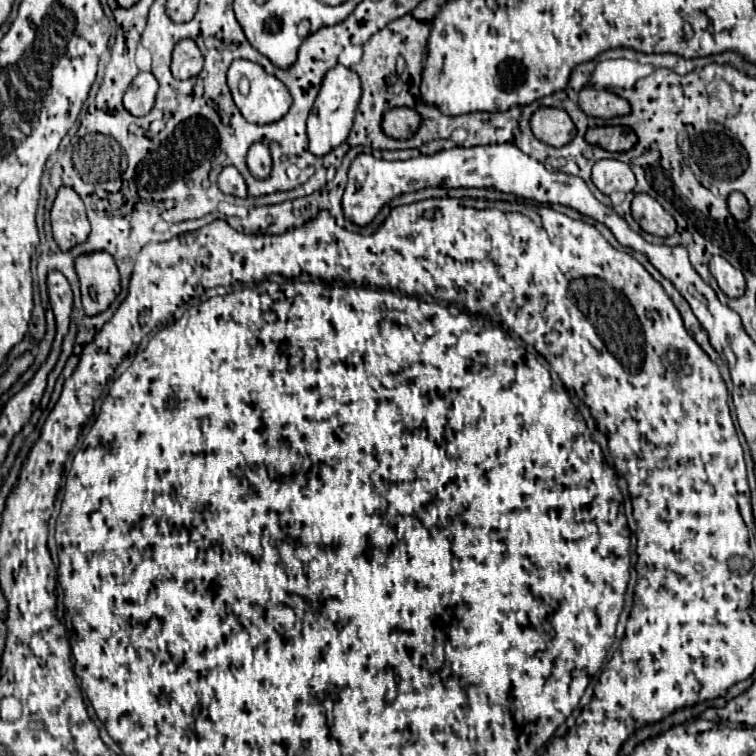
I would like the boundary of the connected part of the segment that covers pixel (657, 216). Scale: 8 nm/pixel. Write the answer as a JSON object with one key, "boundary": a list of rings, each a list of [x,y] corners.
{"boundary":[[[636,194],[632,200],[632,218],[640,228],[654,236],[672,236],[676,232],[674,218],[648,194]]]}

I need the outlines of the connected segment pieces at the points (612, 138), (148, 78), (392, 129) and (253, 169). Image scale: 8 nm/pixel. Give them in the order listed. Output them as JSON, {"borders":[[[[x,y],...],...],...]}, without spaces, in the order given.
{"borders":[[[[594,126],[594,128],[588,128],[586,140],[594,146],[608,150],[608,152],[626,152],[638,142],[636,134],[626,126]]],[[[140,72],[124,94],[124,108],[132,116],[146,116],[154,106],[156,92],[158,92],[158,80],[154,78],[154,74]]],[[[392,108],[384,114],[382,130],[390,138],[408,140],[416,134],[416,130],[420,128],[420,122],[422,122],[422,118],[416,110],[412,110],[412,108]]],[[[264,144],[250,146],[248,150],[248,170],[256,180],[266,180],[272,172],[272,158],[270,150]]]]}

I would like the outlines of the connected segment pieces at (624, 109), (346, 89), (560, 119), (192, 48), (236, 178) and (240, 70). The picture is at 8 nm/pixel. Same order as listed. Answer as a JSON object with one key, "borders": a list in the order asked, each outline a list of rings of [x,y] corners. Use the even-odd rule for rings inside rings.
{"borders":[[[[592,86],[580,90],[578,106],[594,118],[614,118],[630,114],[630,102],[610,90],[596,90]]],[[[338,64],[324,76],[324,82],[322,82],[318,98],[314,102],[312,114],[308,116],[310,152],[314,156],[326,156],[332,148],[340,146],[348,138],[352,122],[354,122],[354,112],[356,112],[358,102],[360,102],[360,96],[362,96],[360,76],[356,72],[352,72],[350,68]]],[[[538,108],[530,120],[530,126],[538,140],[556,148],[568,144],[576,134],[574,122],[560,108]]],[[[186,38],[174,46],[174,52],[172,52],[172,74],[174,74],[174,78],[178,78],[178,80],[194,78],[196,74],[200,74],[202,64],[204,64],[204,58],[202,58],[200,48],[196,46],[194,40]]],[[[226,166],[220,176],[218,176],[218,186],[224,194],[236,196],[236,198],[246,198],[246,186],[244,186],[244,178],[240,178],[240,172],[234,166]]],[[[234,60],[230,70],[228,70],[228,86],[232,90],[232,96],[234,96],[234,102],[238,106],[238,110],[242,112],[242,116],[248,120],[248,122],[254,122],[254,124],[270,124],[270,122],[278,122],[292,106],[292,96],[290,92],[286,90],[286,86],[276,78],[276,76],[270,76],[266,74],[266,70],[256,64],[256,62],[250,62],[250,60]],[[240,78],[248,78],[250,82],[250,94],[248,96],[242,96],[238,92],[238,82]]]]}

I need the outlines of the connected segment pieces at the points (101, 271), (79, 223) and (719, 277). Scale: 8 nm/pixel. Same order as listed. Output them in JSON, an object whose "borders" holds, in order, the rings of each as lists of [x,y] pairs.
{"borders":[[[[108,252],[82,254],[76,258],[76,272],[86,316],[104,312],[120,292],[120,274],[114,258]]],[[[60,188],[52,206],[52,230],[54,240],[62,252],[68,252],[76,244],[86,242],[90,234],[90,222],[86,218],[84,202],[72,188]]],[[[714,256],[710,260],[710,272],[716,278],[720,290],[728,298],[740,298],[746,292],[746,280],[740,270],[736,270],[728,260],[722,256]]]]}

